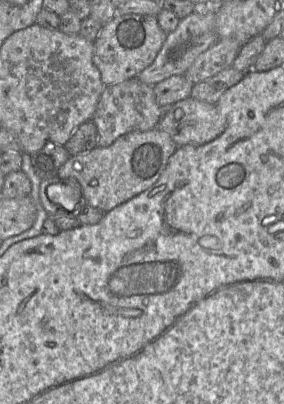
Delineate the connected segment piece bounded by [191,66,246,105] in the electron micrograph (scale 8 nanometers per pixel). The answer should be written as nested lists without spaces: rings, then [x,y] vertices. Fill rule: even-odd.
[[[228,67],[214,76],[193,85],[191,97],[197,100],[216,104],[221,95],[244,77],[246,72]]]

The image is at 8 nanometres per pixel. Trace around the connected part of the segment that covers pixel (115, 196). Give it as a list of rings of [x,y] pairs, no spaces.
[[[158,127],[134,131],[120,136],[108,147],[71,156],[60,168],[58,177],[79,183],[86,205],[107,213],[154,185],[178,147]]]

